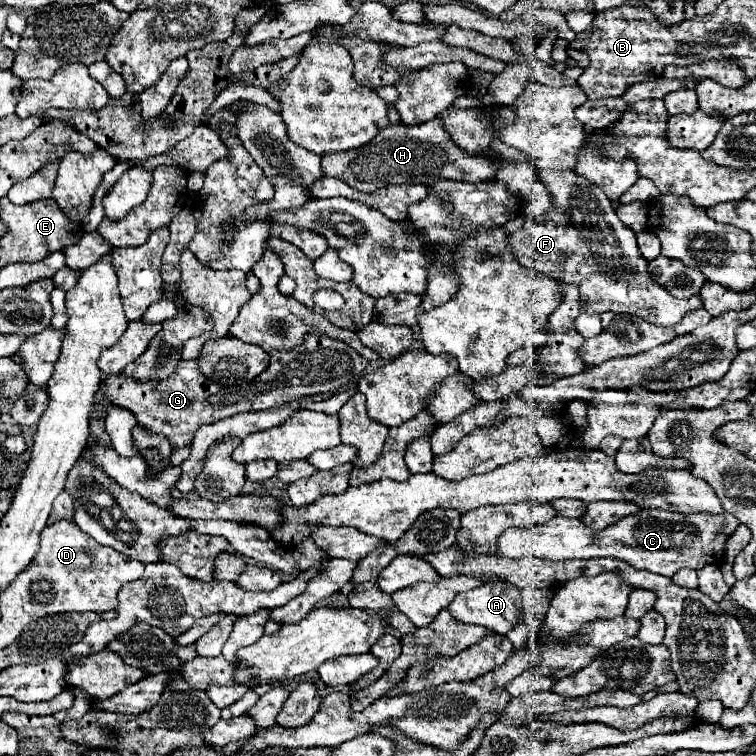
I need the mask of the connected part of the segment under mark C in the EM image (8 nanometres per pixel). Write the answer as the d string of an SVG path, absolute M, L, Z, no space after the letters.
M643 509L635 515L627 515L619 519L617 523L605 527L603 531L587 529L579 519L565 519L565 517L553 517L551 521L527 529L507 529L503 535L499 535L497 541L497 557L509 557L509 559L521 559L521 557L541 557L549 561L569 561L569 559L593 559L593 557L615 557L625 563L629 563L635 569L647 569L651 573L659 573L665 577L673 577L679 569L701 569L707 563L719 565L723 561L725 541L729 535L737 529L739 521L731 513L721 513L717 517L707 513L697 513L695 517L687 517L673 511L659 511L659 509Z

